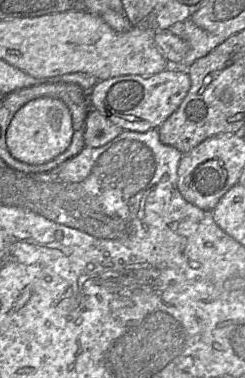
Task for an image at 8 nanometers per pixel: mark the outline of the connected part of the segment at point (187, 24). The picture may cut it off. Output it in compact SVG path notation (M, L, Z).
M189 17L183 21L183 37L188 43L188 51L180 63L186 70L195 60L207 55L227 38L212 34L198 27Z

